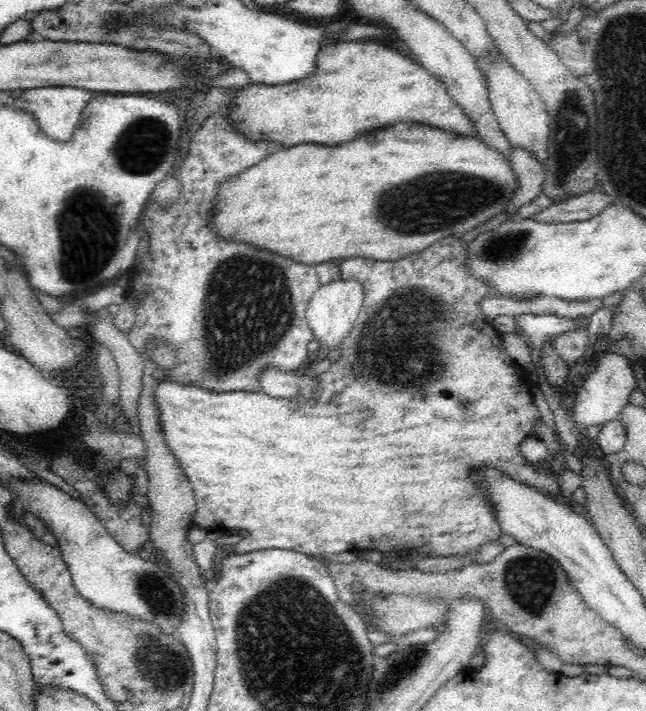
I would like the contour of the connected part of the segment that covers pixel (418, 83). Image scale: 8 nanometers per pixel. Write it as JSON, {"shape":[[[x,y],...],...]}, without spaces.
{"shape":[[[369,39],[328,42],[318,52],[316,70],[308,78],[278,86],[250,83],[236,89],[237,93],[228,103],[226,112],[228,119],[234,123],[234,129],[253,141],[274,141],[280,147],[312,142],[334,146],[346,140],[354,140],[356,136],[362,136],[368,130],[390,126],[402,120],[430,122],[430,126],[442,130],[458,132],[464,136],[476,136],[476,127],[472,119],[466,116],[462,107],[454,103],[440,79],[398,50]]]}

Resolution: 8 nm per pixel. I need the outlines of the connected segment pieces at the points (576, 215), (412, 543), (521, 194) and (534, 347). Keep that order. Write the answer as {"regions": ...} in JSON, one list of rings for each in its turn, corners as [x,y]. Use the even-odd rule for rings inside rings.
{"regions":[[[[600,190],[586,192],[572,196],[564,202],[555,202],[540,211],[535,217],[528,218],[536,221],[552,223],[569,223],[588,220],[598,212],[606,210],[606,206],[613,202],[613,198]]],[[[456,236],[438,240],[438,244],[403,256],[394,261],[378,261],[367,257],[355,257],[337,261],[340,266],[341,280],[354,279],[364,288],[365,301],[362,310],[356,318],[351,332],[340,342],[341,355],[331,362],[330,368],[318,374],[315,396],[306,401],[302,397],[292,399],[274,398],[262,391],[259,392],[211,392],[206,388],[174,383],[174,381],[160,381],[154,392],[159,420],[170,452],[184,468],[186,478],[194,488],[196,498],[196,512],[194,512],[193,526],[201,526],[208,531],[240,528],[248,530],[250,536],[239,543],[222,545],[220,553],[246,554],[267,548],[283,548],[301,552],[305,555],[323,559],[327,554],[340,552],[378,550],[382,553],[392,550],[412,550],[412,556],[426,552],[429,556],[458,556],[476,552],[484,544],[498,542],[500,535],[504,535],[495,517],[493,504],[483,495],[485,488],[473,480],[473,470],[480,467],[492,467],[510,475],[536,490],[558,498],[561,486],[556,483],[554,471],[543,471],[538,464],[526,460],[519,451],[522,440],[526,437],[536,437],[534,424],[541,420],[540,412],[534,404],[531,391],[529,373],[512,359],[504,350],[502,338],[492,322],[482,316],[480,304],[483,298],[493,294],[490,284],[474,277],[472,271],[466,269],[467,248],[469,243],[462,244]],[[350,412],[364,412],[366,420],[344,420]]],[[[512,146],[508,159],[516,177],[516,190],[512,194],[512,200],[506,203],[504,211],[512,214],[508,219],[522,219],[516,210],[541,193],[545,167],[530,151],[522,147]]],[[[528,313],[526,315],[518,315],[513,318],[518,331],[521,331],[527,342],[531,352],[532,359],[537,362],[540,346],[544,344],[549,337],[560,336],[568,330],[574,328],[589,328],[589,317],[579,316],[577,318],[563,318],[557,315],[540,315],[538,313]]]]}

